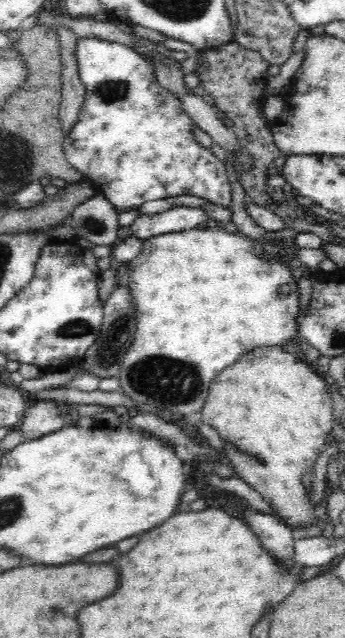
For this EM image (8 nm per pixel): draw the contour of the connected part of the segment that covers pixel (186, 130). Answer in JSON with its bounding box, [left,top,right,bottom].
[62,38,233,214]

